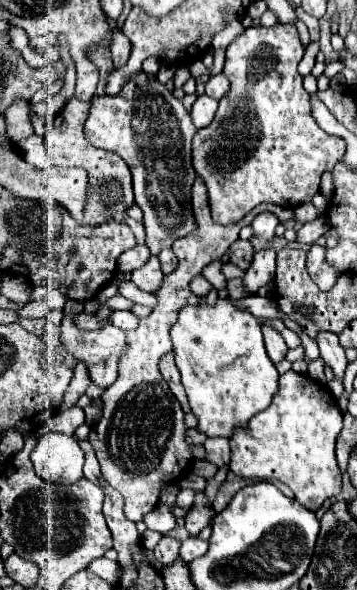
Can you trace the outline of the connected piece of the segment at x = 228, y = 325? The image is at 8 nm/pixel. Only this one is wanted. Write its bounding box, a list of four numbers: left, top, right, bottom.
[172,300,280,438]

